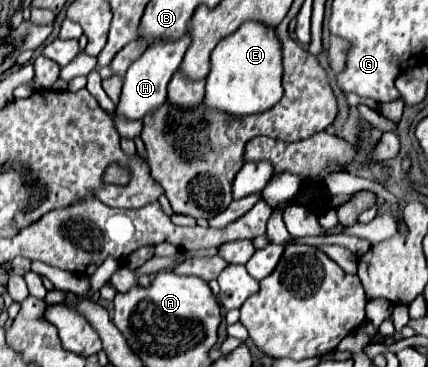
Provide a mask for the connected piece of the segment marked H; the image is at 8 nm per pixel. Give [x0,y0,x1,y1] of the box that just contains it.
[115,34,189,120]

